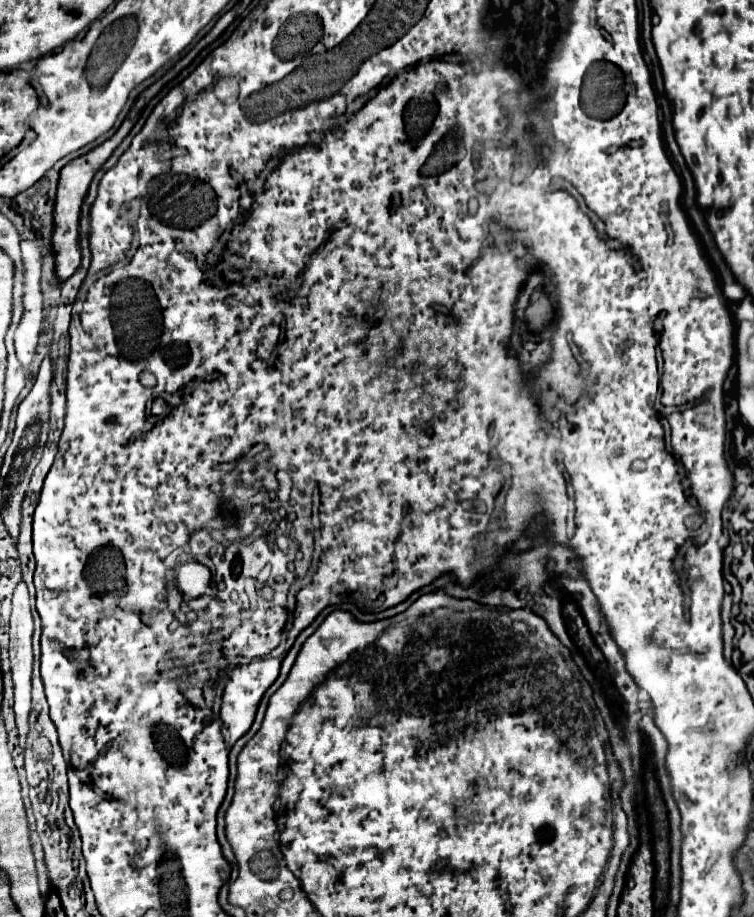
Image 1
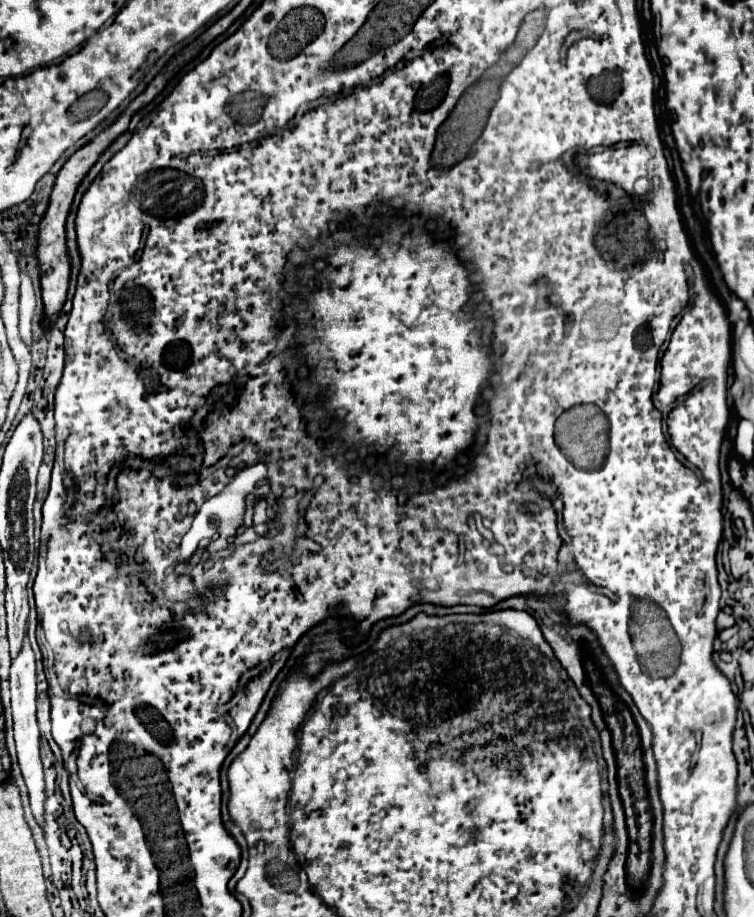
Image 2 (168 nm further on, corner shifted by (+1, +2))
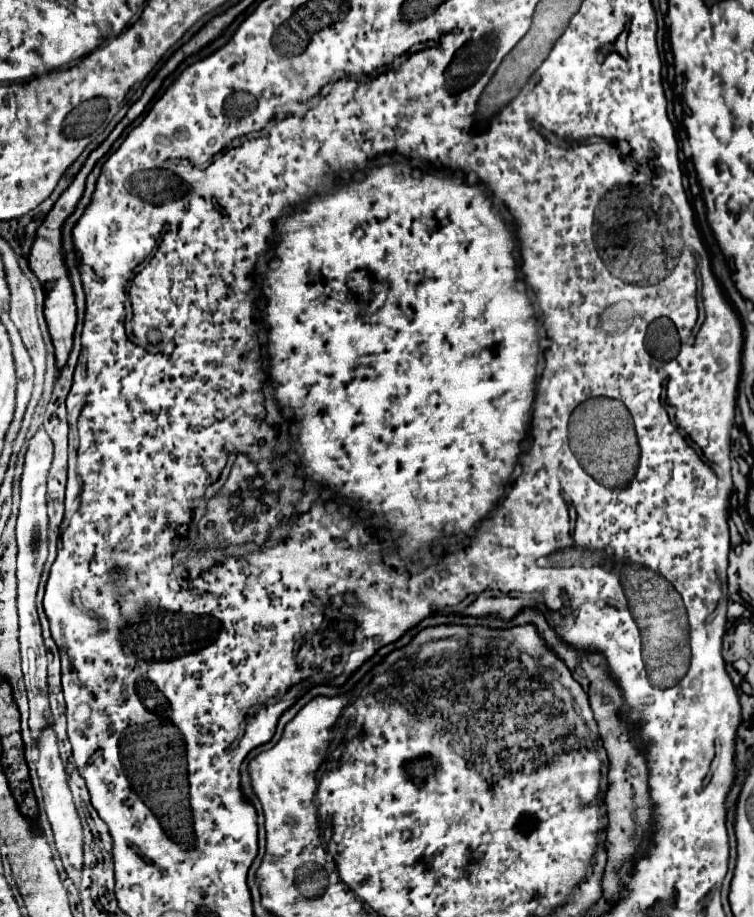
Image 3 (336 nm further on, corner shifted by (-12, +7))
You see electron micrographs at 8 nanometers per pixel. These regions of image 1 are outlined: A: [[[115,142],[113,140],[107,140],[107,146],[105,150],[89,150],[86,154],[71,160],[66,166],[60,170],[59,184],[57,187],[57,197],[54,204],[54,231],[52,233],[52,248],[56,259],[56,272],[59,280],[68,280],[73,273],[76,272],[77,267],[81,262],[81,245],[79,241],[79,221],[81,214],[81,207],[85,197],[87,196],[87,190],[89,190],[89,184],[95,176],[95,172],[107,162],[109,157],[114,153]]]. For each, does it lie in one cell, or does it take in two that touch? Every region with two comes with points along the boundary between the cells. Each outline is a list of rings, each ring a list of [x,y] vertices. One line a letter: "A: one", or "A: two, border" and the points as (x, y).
A: one

